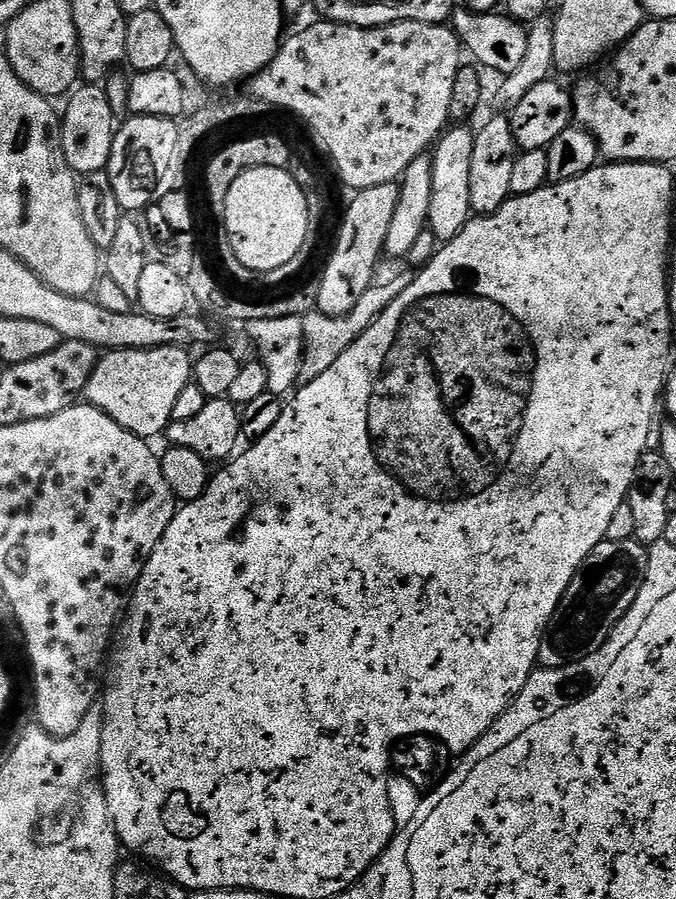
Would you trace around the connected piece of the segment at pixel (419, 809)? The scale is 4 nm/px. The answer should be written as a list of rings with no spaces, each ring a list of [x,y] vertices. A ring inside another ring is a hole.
[[[404,732],[404,736],[396,736],[396,740],[388,744],[384,796],[388,796],[388,816],[392,816],[392,840],[407,833],[411,824],[412,827],[419,825],[422,818],[448,799],[458,777],[469,771],[466,754],[473,752],[479,741],[472,740],[472,744],[464,744],[464,748],[452,748],[448,736],[440,736],[440,732]]]

